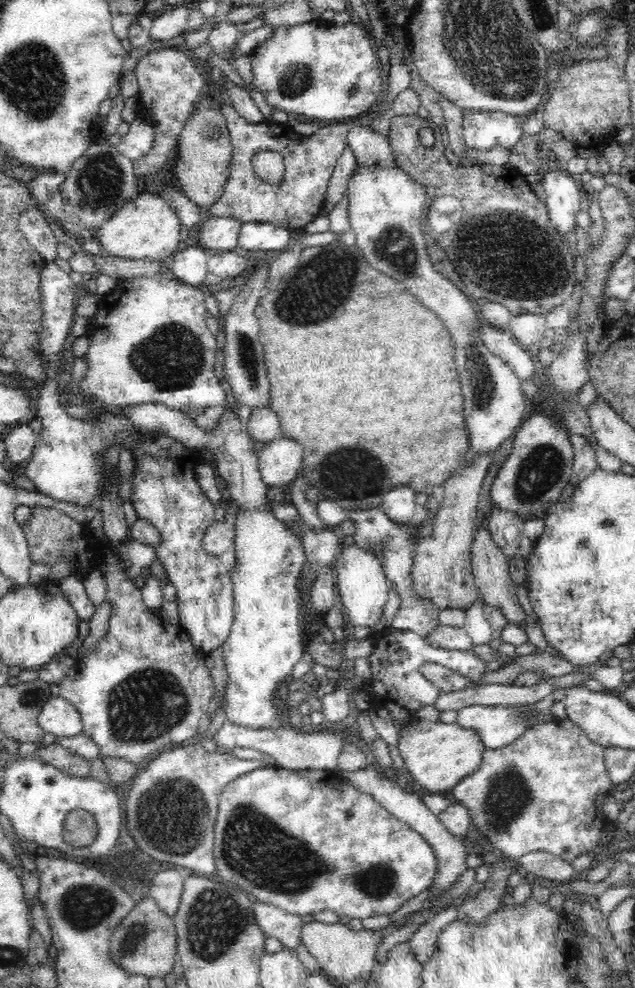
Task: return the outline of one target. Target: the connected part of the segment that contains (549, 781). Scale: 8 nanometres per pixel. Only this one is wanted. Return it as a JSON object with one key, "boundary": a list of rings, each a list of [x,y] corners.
{"boundary":[[[570,719],[538,723],[524,731],[510,744],[486,748],[480,766],[447,794],[451,803],[464,804],[470,809],[474,828],[488,838],[495,852],[518,861],[530,852],[549,852],[572,863],[580,854],[591,854],[606,835],[607,818],[602,804],[611,781],[605,765],[604,746],[596,743]]]}

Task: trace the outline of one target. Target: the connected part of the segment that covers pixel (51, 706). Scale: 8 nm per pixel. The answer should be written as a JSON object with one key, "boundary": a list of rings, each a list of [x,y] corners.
{"boundary":[[[51,695],[40,709],[37,722],[45,733],[50,732],[57,738],[82,734],[80,714],[76,707],[64,697]]]}

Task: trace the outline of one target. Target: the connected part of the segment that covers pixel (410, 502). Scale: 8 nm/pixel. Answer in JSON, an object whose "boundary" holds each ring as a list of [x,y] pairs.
{"boundary":[[[396,486],[390,494],[384,496],[380,507],[392,522],[408,526],[412,522],[416,508],[416,492],[410,486]]]}

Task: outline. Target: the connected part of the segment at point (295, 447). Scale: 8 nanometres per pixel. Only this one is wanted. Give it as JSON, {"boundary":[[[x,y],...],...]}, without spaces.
{"boundary":[[[282,436],[266,443],[257,452],[262,480],[267,486],[289,486],[301,474],[302,448],[294,440]]]}

